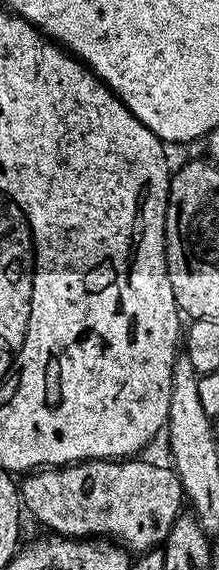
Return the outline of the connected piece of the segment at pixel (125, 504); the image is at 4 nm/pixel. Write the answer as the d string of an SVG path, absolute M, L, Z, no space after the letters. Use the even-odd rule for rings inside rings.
M130 457L124 461L86 459L64 467L37 469L22 479L25 480L20 480L19 494L24 510L49 527L45 529L70 537L108 537L120 541L133 553L160 548L171 533L171 525L175 525L183 511L183 492L177 472L172 466L150 463L144 457Z

